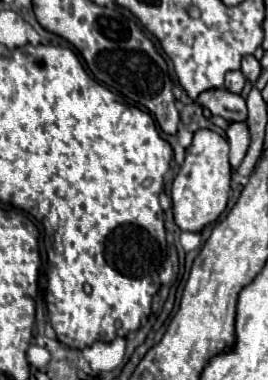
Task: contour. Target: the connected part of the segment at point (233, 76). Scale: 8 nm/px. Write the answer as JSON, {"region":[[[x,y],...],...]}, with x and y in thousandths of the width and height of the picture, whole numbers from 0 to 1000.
{"region":[[[899,187],[847,192],[847,203],[840,203],[840,234],[847,234],[847,239],[862,239],[862,245],[899,245],[907,224],[914,224],[914,203],[907,203]]]}

